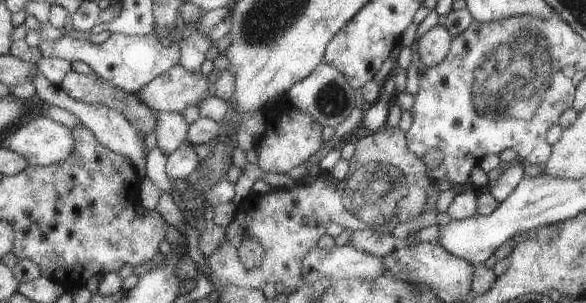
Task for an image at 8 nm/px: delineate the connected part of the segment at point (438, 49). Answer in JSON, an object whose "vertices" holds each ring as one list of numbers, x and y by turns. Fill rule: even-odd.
{"vertices":[[440,22,415,42,414,48,425,66,432,67,448,55,452,40,450,32]]}

